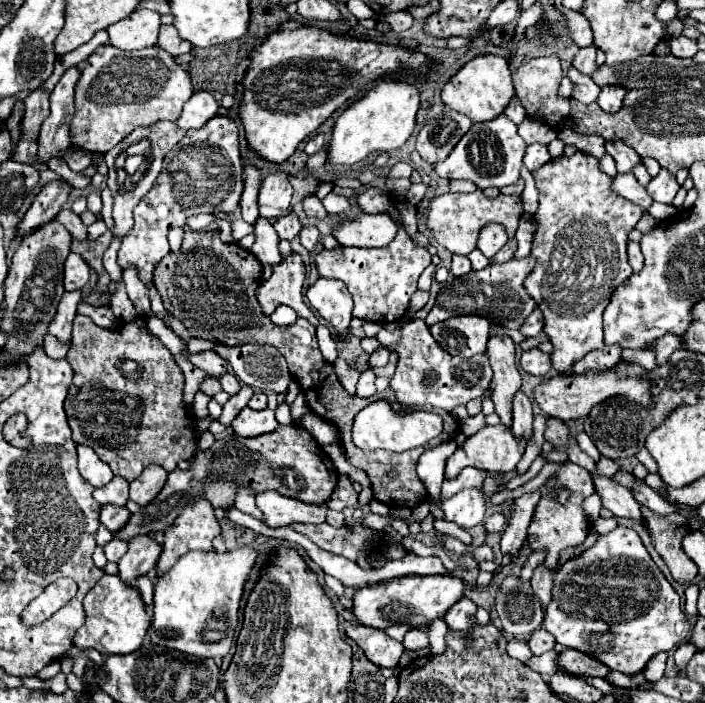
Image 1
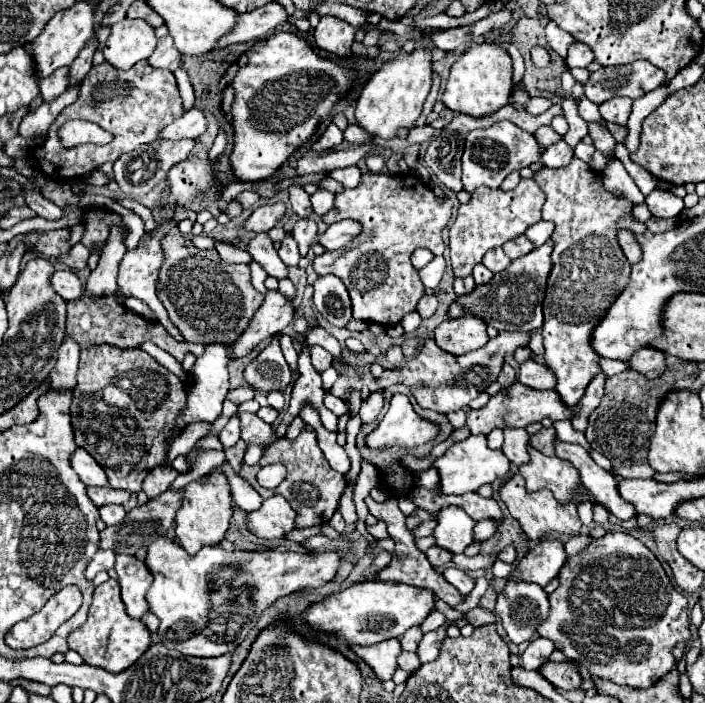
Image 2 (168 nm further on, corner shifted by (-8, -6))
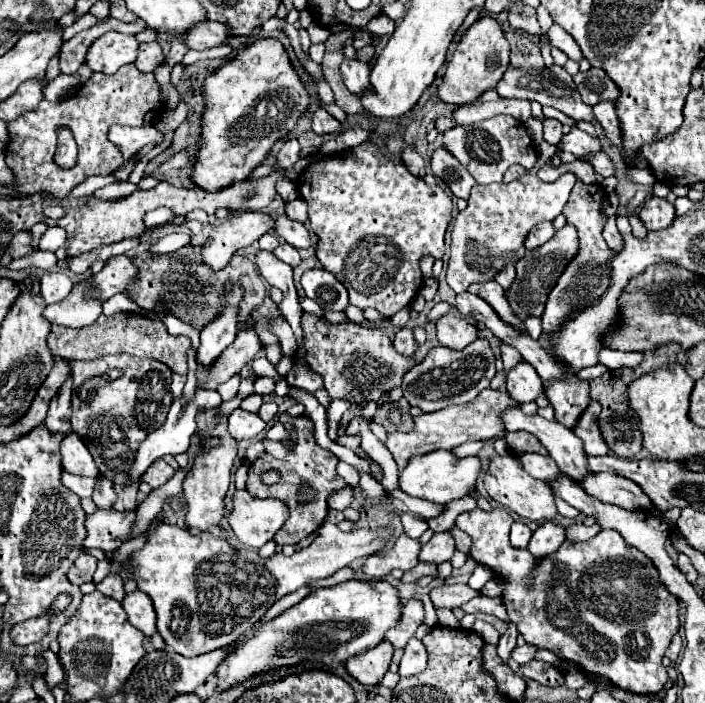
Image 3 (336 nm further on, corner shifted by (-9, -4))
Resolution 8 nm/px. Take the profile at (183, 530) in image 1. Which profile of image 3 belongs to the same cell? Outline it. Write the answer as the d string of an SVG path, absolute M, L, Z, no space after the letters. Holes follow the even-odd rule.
M209 411L209 415L201 415L197 419L197 431L203 433L203 437L219 437L221 445L211 451L197 451L197 457L193 459L193 467L183 481L183 497L185 497L185 525L187 529L197 531L209 531L211 527L217 527L219 521L225 517L225 495L231 481L231 467L237 457L237 441L227 433L225 421L217 421L217 411Z

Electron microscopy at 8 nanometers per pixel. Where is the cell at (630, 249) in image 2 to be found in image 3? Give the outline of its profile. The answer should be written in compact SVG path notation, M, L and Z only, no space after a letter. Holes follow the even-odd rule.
M609 217L607 223L605 223L605 229L603 229L603 237L607 241L607 245L613 249L613 251L621 251L623 249L623 237L615 225L615 217Z

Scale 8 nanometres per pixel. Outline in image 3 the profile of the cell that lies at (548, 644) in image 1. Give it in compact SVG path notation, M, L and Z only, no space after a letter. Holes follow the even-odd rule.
M525 643L525 645L521 645L521 647L515 647L513 653L511 653L511 657L513 657L517 663L525 665L525 663L529 663L531 659L535 659L535 653L537 653L537 647Z

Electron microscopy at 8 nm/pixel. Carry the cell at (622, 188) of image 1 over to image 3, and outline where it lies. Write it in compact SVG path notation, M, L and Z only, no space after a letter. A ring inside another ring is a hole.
M593 153L591 157L589 157L589 163L595 167L595 171L599 173L599 175L603 175L603 177L611 177L611 175L615 175L615 165L611 163L611 159L605 155L605 153Z

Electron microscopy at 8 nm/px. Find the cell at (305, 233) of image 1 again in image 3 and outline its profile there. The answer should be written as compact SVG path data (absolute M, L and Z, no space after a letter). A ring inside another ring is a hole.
M295 199L293 203L287 203L287 217L299 223L307 221L307 203L303 199Z

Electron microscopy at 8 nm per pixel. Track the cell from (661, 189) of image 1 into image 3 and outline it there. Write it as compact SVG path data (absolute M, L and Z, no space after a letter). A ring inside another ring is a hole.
M649 197L643 201L639 217L643 219L643 223L649 231L659 231L659 229L665 229L673 223L675 205L669 203L667 199L661 199L661 197Z

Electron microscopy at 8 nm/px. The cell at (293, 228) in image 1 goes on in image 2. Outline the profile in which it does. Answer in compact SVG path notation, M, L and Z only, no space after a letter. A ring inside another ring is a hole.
M284 237L282 247L278 249L280 259L290 267L290 265L298 265L300 261L300 253L298 253L298 243L294 241L294 237Z

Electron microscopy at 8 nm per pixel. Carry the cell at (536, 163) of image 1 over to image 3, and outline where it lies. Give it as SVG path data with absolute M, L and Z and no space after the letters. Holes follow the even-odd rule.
M571 129L571 133L563 135L561 139L561 149L559 151L569 151L575 157L581 157L585 153L597 153L601 149L599 141L595 141L593 137L589 137L587 133L583 133L581 129Z

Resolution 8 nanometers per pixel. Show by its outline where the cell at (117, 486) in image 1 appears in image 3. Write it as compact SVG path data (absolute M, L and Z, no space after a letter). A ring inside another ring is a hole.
M63 473L61 481L65 483L65 487L75 491L79 497L91 497L95 491L95 485L97 485L97 479L77 477L77 475L69 475L69 473Z

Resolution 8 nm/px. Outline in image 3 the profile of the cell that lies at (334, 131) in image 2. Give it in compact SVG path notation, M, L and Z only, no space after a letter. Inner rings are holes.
M317 109L313 115L313 131L317 135L339 135L341 123L333 119L325 109Z

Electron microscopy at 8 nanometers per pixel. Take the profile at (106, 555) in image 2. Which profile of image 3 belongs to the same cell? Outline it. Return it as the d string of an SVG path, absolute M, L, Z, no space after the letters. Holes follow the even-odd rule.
M81 553L75 565L69 569L69 581L75 585L83 585L93 581L93 573L97 569L97 559L89 553Z

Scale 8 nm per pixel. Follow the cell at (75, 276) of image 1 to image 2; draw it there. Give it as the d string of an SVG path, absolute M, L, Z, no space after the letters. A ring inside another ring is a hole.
M70 269L54 271L50 277L50 285L64 301L76 301L82 297L82 291L84 291L84 285L76 277L76 273Z

